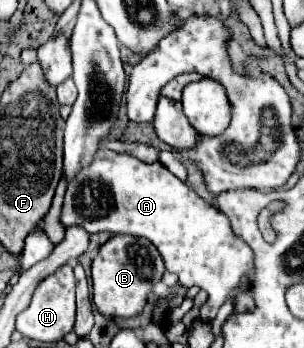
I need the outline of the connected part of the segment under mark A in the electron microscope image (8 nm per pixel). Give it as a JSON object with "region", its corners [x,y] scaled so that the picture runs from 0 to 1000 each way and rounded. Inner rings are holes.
{"region":[[[345,425],[326,431],[306,471],[293,477],[293,494],[273,494],[266,506],[253,506],[253,517],[240,517],[240,529],[220,534],[201,638],[214,655],[227,644],[266,644],[299,672],[352,661],[365,672],[470,678],[490,695],[503,695],[543,747],[543,770],[589,793],[589,822],[612,830],[655,822],[661,833],[674,833],[688,845],[688,868],[674,868],[661,879],[668,925],[694,925],[714,908],[714,891],[747,868],[760,839],[793,822],[799,799],[813,799],[819,816],[806,833],[793,833],[766,856],[766,885],[773,885],[773,897],[832,897],[839,891],[839,868],[832,868],[839,736],[832,736],[826,707],[766,667],[760,638],[734,609],[720,609],[707,592],[674,580],[648,552],[635,552],[622,534],[609,534],[530,466],[484,471],[424,443],[391,443],[391,437],[345,431]]]}

